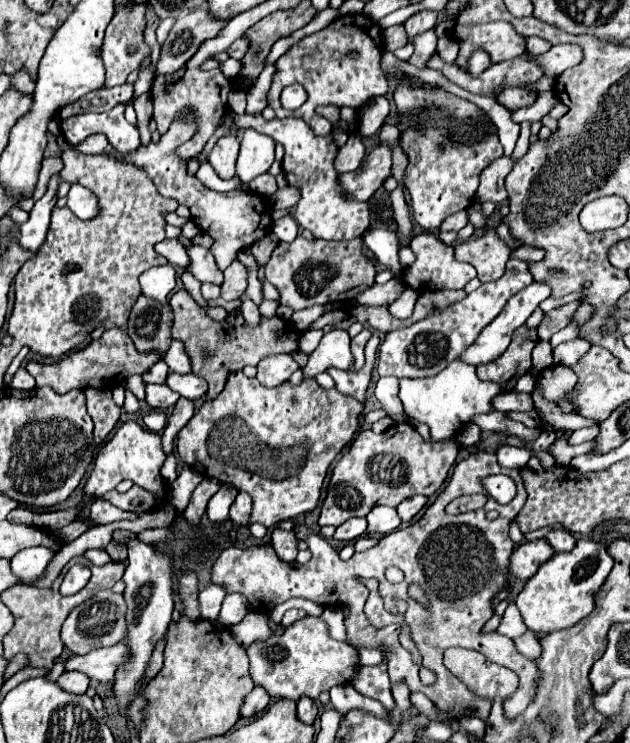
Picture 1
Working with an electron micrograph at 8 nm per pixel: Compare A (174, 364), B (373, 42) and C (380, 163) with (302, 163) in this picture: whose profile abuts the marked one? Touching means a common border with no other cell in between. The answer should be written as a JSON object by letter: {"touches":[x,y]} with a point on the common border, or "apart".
{"A":"apart","B":{"touches":[306,122]},"C":{"touches":[347,192]}}

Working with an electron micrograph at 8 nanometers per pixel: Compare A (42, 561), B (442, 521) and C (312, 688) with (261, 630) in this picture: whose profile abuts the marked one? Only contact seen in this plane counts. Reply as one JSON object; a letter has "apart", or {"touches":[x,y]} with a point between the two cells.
{"A":"apart","B":{"touches":[259,612]},"C":{"touches":[258,639]}}

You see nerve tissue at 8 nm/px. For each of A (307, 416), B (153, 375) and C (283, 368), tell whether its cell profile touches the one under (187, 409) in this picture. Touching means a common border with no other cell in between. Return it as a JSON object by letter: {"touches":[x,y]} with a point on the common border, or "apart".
{"A":{"touches":[181,429]},"B":"apart","C":"apart"}

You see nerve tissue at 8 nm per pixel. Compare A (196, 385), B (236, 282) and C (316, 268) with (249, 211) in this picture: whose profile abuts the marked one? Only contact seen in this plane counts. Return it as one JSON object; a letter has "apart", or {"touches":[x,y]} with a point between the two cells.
{"A":"apart","B":{"touches":[229,264]},"C":"apart"}

